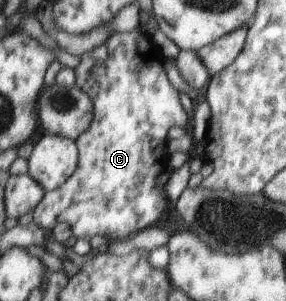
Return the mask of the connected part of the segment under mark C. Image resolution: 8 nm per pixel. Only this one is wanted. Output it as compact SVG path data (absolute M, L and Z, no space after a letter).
M140 27L131 32L117 33L111 36L105 44L102 44L94 51L88 52L83 56L81 64L75 69L77 72L76 84L82 89L85 89L85 92L88 92L93 97L96 104L96 117L94 118L92 127L77 140L80 146L80 168L77 169L77 172L69 179L69 182L66 182L60 189L47 191L45 198L38 204L35 210L35 221L49 234L59 222L67 222L74 236L78 239L83 238L90 240L91 238L95 238L95 236L99 236L99 234L106 234L109 235L110 241L113 239L125 240L127 237L133 237L142 230L153 226L153 224L163 216L163 212L167 210L169 200L167 200L167 194L165 194L166 191L164 188L159 189L159 186L157 186L157 180L159 180L159 175L162 170L169 166L169 157L171 155L167 151L167 145L171 128L173 128L173 126L185 127L187 120L190 120L190 116L187 116L185 108L181 106L177 88L171 84L171 80L169 80L169 76L167 76L167 70L165 70L165 64L163 64L164 58L161 48L155 44L151 36L141 32Z

